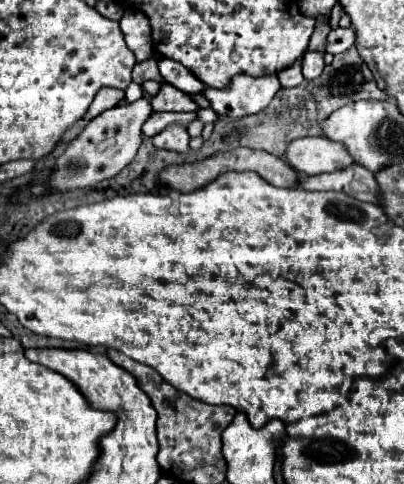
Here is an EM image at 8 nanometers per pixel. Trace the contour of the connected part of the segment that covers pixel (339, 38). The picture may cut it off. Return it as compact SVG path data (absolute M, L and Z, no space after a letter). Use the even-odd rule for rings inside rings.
M336 27L328 35L326 51L332 53L332 55L338 55L338 53L346 51L348 47L352 47L354 41L356 41L356 33L354 33L352 27Z

